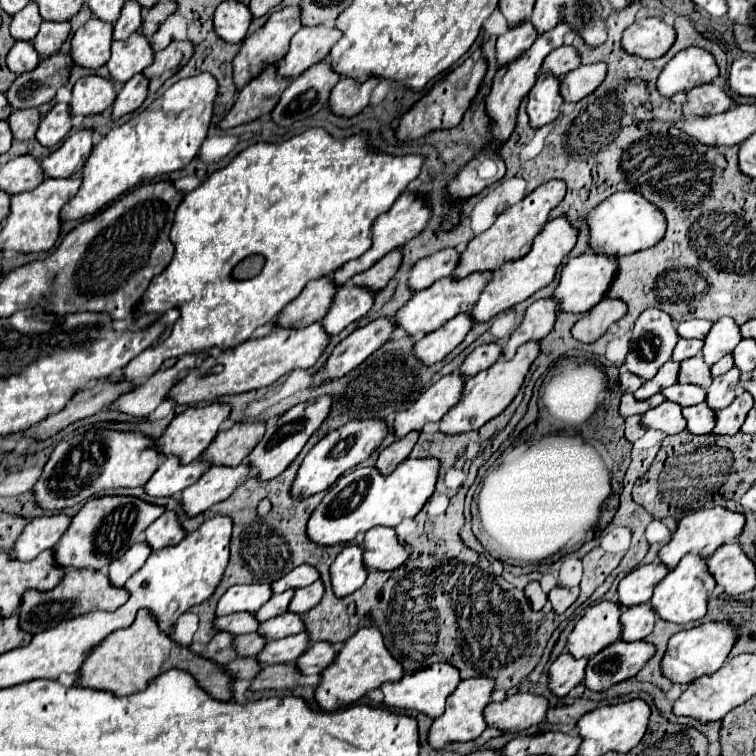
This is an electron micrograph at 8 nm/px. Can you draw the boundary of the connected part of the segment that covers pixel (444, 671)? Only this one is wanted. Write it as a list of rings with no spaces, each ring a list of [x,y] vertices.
[[[433,663],[427,669],[421,669],[417,673],[405,673],[399,681],[395,683],[383,683],[381,691],[383,691],[383,705],[385,707],[395,707],[395,709],[415,709],[421,711],[425,715],[429,715],[431,719],[441,717],[443,709],[445,709],[445,699],[449,693],[455,691],[455,687],[459,685],[459,671],[453,665],[447,663]]]

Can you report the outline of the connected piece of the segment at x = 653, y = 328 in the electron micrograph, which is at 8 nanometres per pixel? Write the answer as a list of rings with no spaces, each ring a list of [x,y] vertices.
[[[647,309],[635,321],[625,369],[643,381],[653,379],[663,363],[671,359],[679,335],[671,317],[659,309]]]

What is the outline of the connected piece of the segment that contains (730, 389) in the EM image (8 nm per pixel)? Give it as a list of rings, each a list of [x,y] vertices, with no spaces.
[[[733,367],[731,371],[727,371],[725,375],[719,375],[713,379],[711,387],[707,389],[707,397],[705,397],[705,403],[713,409],[713,411],[719,411],[723,407],[727,407],[735,395],[737,395],[737,383],[739,383],[739,369]]]

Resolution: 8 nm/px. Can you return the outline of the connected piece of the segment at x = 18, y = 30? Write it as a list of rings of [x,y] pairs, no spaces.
[[[31,1],[19,13],[13,15],[13,21],[11,21],[11,37],[15,41],[31,41],[37,35],[41,23],[43,23],[43,19],[39,17],[39,9]]]

